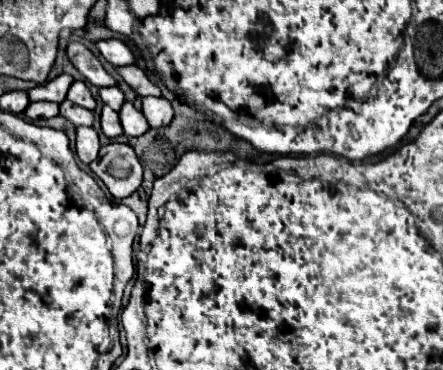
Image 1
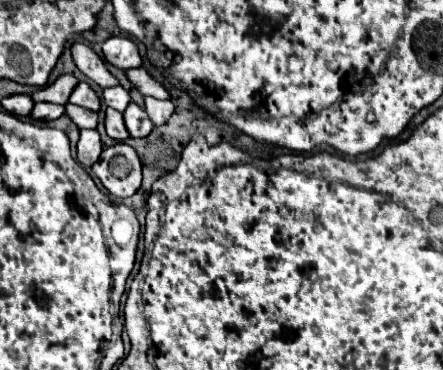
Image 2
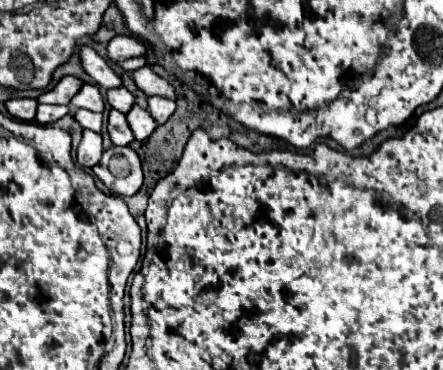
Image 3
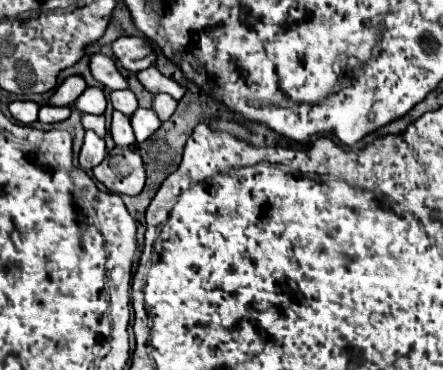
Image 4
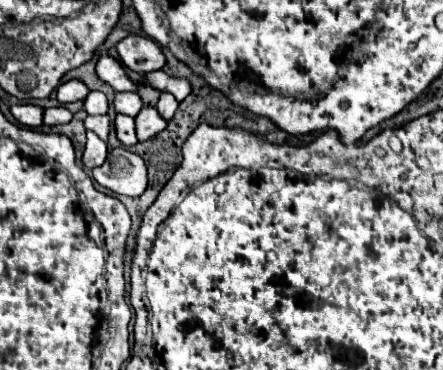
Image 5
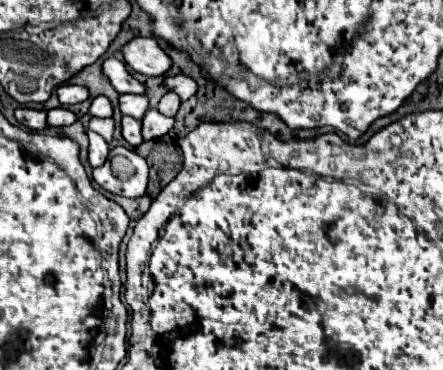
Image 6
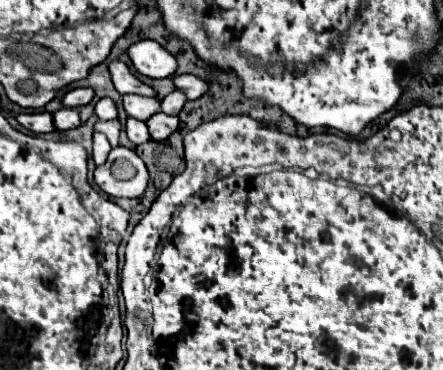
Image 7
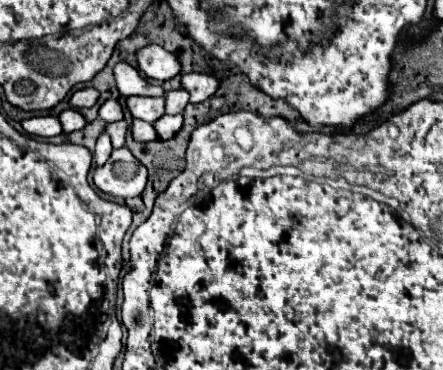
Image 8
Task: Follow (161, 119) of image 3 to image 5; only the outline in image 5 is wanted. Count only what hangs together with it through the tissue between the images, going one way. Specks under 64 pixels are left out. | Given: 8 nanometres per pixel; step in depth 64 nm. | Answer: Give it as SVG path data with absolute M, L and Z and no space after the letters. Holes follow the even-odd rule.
M162 92L162 96L160 96L160 100L158 100L156 108L158 108L158 112L160 112L160 114L162 114L166 120L170 120L170 118L174 116L176 108L178 108L178 100L176 100L172 94Z

